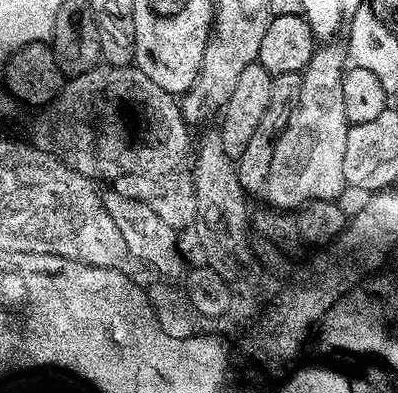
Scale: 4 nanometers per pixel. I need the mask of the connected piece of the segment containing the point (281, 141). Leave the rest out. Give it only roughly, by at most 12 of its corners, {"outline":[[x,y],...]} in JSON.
{"outline":[[317,47],[266,193],[280,208],[340,198],[346,52]]}

